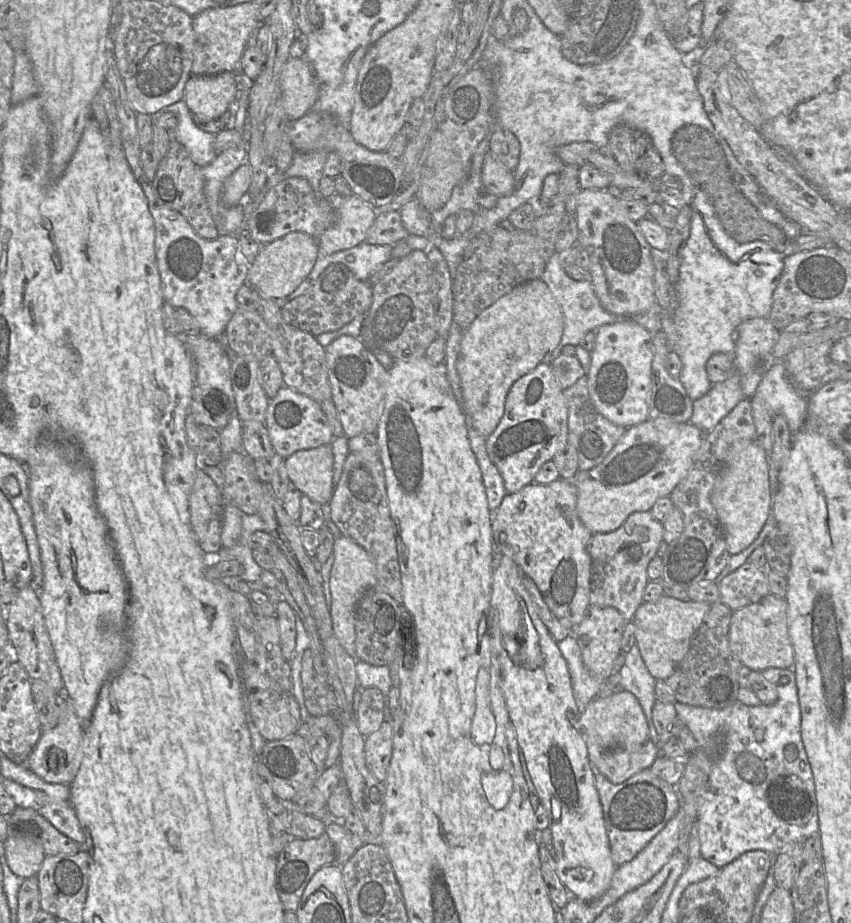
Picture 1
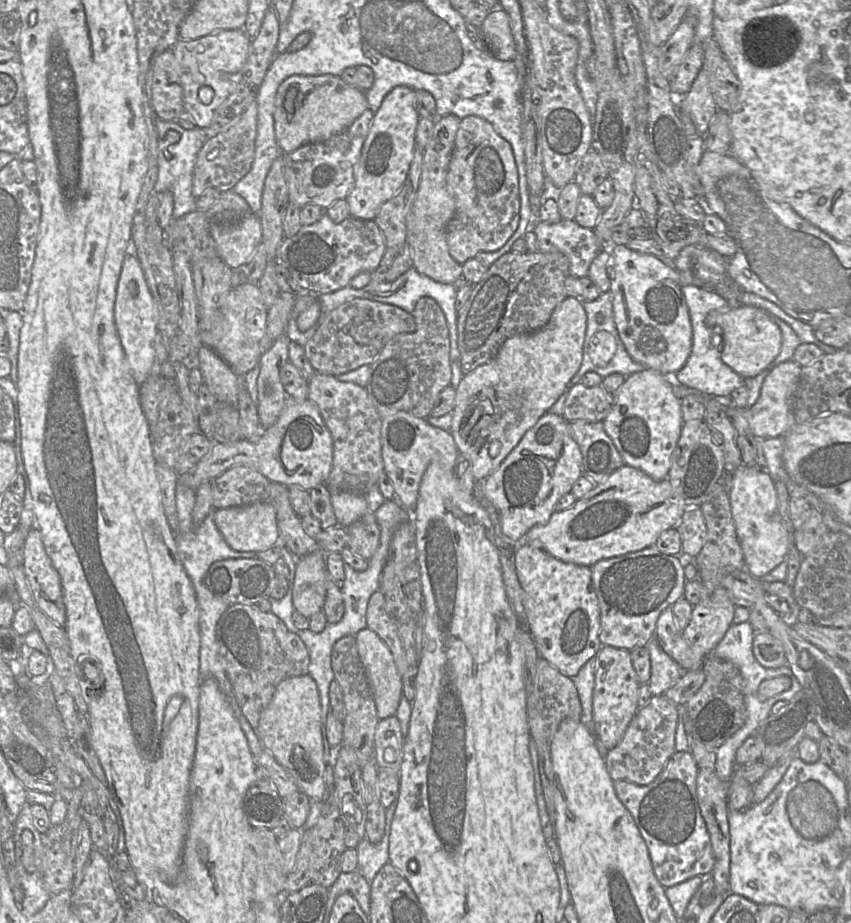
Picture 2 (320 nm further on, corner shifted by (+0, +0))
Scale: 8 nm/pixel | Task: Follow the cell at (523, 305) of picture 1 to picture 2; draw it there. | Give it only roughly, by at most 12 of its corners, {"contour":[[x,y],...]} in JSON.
{"contour":[[567,296],[455,388],[449,431],[477,480],[500,466],[583,361]]}

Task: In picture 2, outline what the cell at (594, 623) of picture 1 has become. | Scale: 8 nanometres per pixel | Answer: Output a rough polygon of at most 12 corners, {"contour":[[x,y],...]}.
{"contour":[[628,650],[595,658],[594,736],[620,742],[639,710]]}

